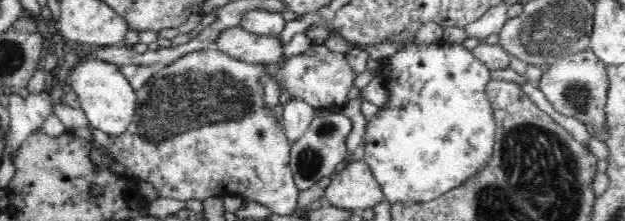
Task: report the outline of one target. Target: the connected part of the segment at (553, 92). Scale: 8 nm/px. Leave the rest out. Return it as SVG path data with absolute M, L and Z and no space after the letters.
M591 48L573 52L557 59L543 74L537 87L543 91L547 100L557 113L572 116L579 122L591 124L595 129L602 128L602 114L607 98L608 77L606 65L595 57Z

